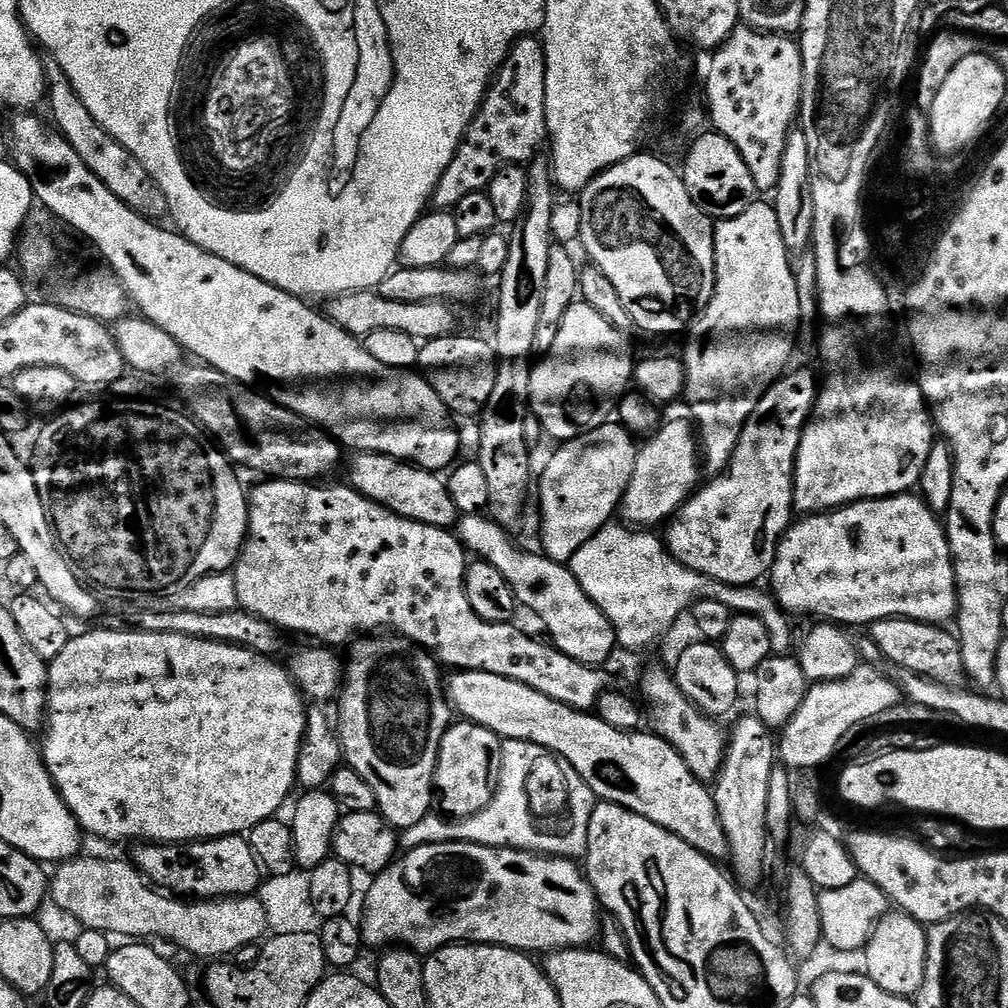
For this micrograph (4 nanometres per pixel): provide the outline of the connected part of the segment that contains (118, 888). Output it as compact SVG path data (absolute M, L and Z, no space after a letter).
M87 854L65 860L57 868L60 869L50 876L51 903L53 900L84 928L107 932L113 937L124 936L120 938L161 936L164 940L173 940L192 956L216 956L212 958L231 957L240 947L260 944L269 935L265 901L256 900L255 895L189 902L157 890L136 869L135 863L99 860Z

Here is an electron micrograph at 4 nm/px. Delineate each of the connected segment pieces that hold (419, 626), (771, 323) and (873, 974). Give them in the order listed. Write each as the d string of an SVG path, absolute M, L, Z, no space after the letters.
M283 478L265 479L265 484L260 484L256 489L251 489L248 496L248 538L244 547L240 550L240 558L234 565L234 575L238 586L238 598L240 608L246 612L253 612L258 618L275 624L277 628L287 632L301 632L304 636L313 636L313 641L324 646L337 646L336 644L347 645L353 638L361 634L376 634L383 630L388 634L404 636L413 644L429 649L433 656L440 661L441 665L452 670L483 670L490 674L498 674L502 678L510 678L514 682L522 682L538 694L546 694L546 698L554 698L554 702L562 702L571 708L581 710L592 710L597 707L600 696L609 687L610 676L599 667L592 667L576 661L567 654L562 653L555 646L543 644L532 636L527 636L520 628L515 628L515 623L491 624L483 621L470 606L470 599L467 597L466 582L467 570L470 565L466 549L459 539L447 528L435 528L422 522L414 522L394 514L386 506L382 506L373 500L367 500L361 492L344 484L328 484L332 482L301 482L299 480L286 480Z
M757 202L746 206L746 210L742 210L742 214L734 218L715 221L715 226L714 294L687 329L688 345L682 351L683 399L688 400L688 408L692 411L691 419L702 449L703 471L712 478L720 475L727 467L750 414L754 414L758 402L770 385L775 384L789 367L788 359L792 356L796 327L800 324L800 288L796 285L795 274L792 273L793 257L786 242L782 242L782 230L778 226L775 207L771 203Z
M896 910L883 916L872 931L867 948L863 949L866 975L875 984L882 986L895 996L915 997L920 991L926 974L926 950L928 949L928 933L925 925L918 923L914 917L905 916Z

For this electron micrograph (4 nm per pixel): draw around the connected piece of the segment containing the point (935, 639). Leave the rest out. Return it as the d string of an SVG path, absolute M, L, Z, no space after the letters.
M890 616L887 620L873 622L870 635L874 646L882 650L889 665L892 663L896 668L905 668L934 682L942 682L942 686L961 689L965 687L966 677L962 666L960 641L947 627L927 624L921 620L907 620L904 616Z

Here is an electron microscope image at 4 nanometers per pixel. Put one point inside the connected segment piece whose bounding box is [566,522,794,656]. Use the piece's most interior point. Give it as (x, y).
(630, 575)

